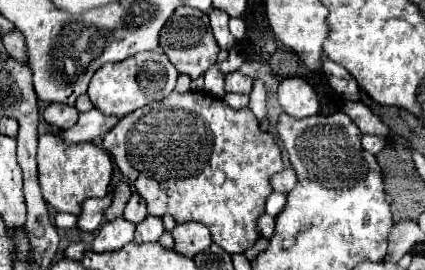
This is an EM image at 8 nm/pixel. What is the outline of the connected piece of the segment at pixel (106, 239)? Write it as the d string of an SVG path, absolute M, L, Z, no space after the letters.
M124 218L106 222L96 232L96 238L92 242L92 248L96 252L112 252L112 250L118 250L124 244L128 244L128 242L134 240L134 230L136 230L136 224L130 224Z

